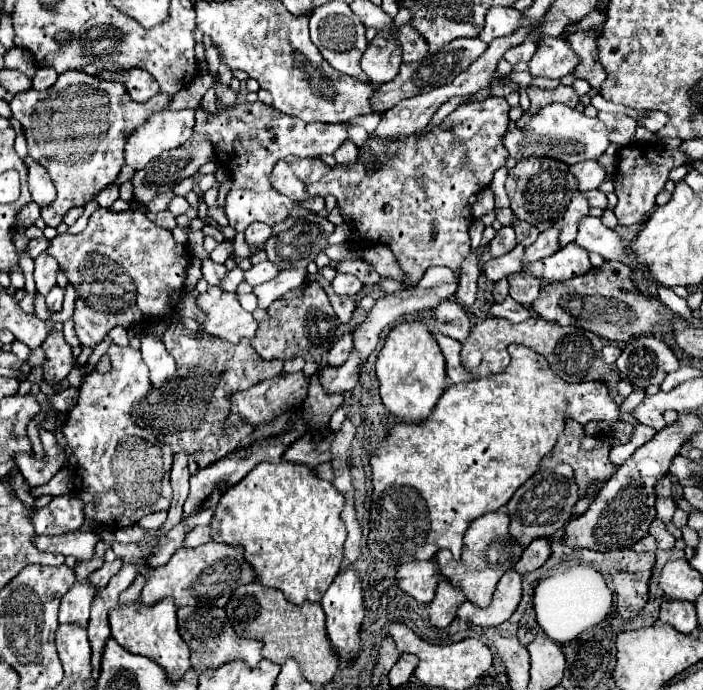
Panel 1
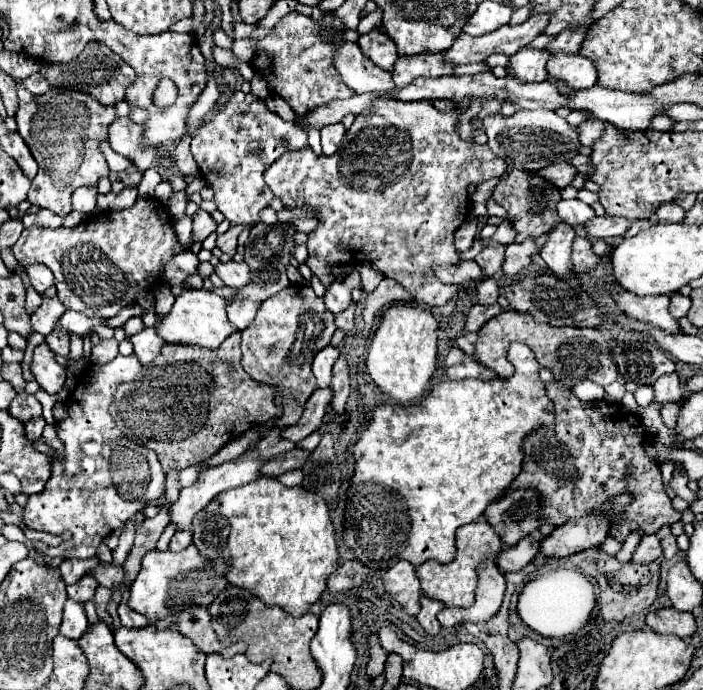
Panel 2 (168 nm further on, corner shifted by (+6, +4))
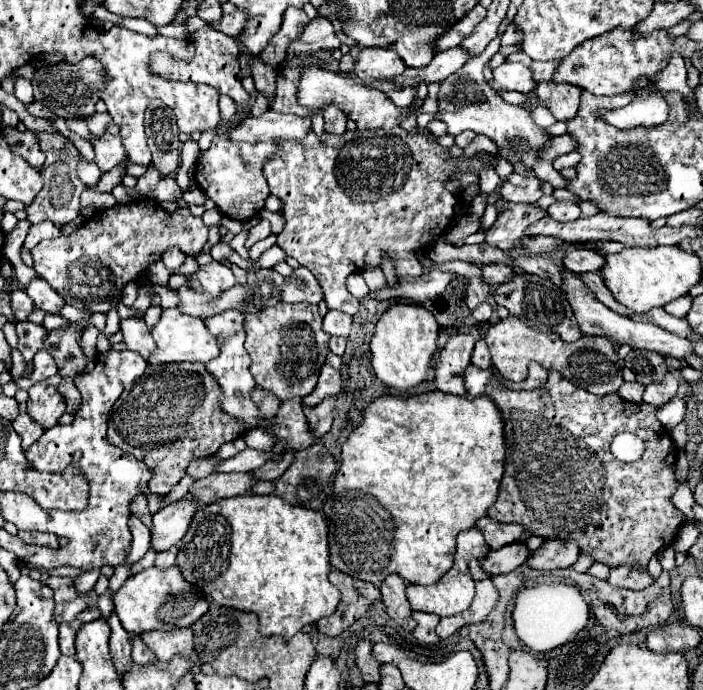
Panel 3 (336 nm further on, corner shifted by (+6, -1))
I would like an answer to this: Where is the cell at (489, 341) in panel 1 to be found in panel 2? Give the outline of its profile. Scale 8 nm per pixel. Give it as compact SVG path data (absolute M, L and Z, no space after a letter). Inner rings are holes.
M515 310L501 312L499 316L491 318L481 330L479 338L475 342L475 354L473 358L487 366L489 370L497 372L501 378L511 377L515 369L507 359L507 348L511 342L523 342L527 344L533 354L537 356L537 362L553 372L553 376L563 382L565 386L573 386L581 380L591 380L599 386L609 386L619 378L617 366L609 356L607 342L603 338L601 330L595 328L555 328L549 324L537 324L529 314L521 314Z

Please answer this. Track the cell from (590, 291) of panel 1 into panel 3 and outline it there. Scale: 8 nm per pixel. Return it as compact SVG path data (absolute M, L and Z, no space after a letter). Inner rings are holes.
M515 271L513 279L507 283L501 283L495 289L495 303L509 309L511 315L519 317L525 325L529 325L531 329L537 331L551 331L551 333L559 333L563 341L577 341L581 337L579 325L573 319L573 309L571 305L565 301L565 295L561 289L557 289L557 285L553 285L549 279L541 279L537 275L525 273L525 271Z

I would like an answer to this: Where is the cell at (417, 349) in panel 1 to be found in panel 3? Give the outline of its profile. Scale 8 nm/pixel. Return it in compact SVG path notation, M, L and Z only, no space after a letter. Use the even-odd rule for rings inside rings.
M395 303L377 321L375 333L371 337L371 365L375 375L389 387L409 389L425 379L429 361L437 349L439 325L427 309L419 305Z

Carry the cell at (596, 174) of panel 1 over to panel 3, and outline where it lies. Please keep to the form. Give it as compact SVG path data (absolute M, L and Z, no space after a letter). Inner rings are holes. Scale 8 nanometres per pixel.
M509 175L505 185L499 187L499 197L507 203L535 203L543 195L551 195L553 187L537 177Z

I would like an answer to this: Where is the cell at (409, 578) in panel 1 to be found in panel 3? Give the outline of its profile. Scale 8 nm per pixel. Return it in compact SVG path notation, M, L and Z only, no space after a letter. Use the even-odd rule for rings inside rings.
M391 573L381 583L381 595L383 595L383 603L385 603L387 615L397 625L401 625L403 629L413 631L415 629L415 621L411 617L411 607L409 607L409 601L405 597L405 587L407 587L405 581L401 577L397 577L397 573Z

